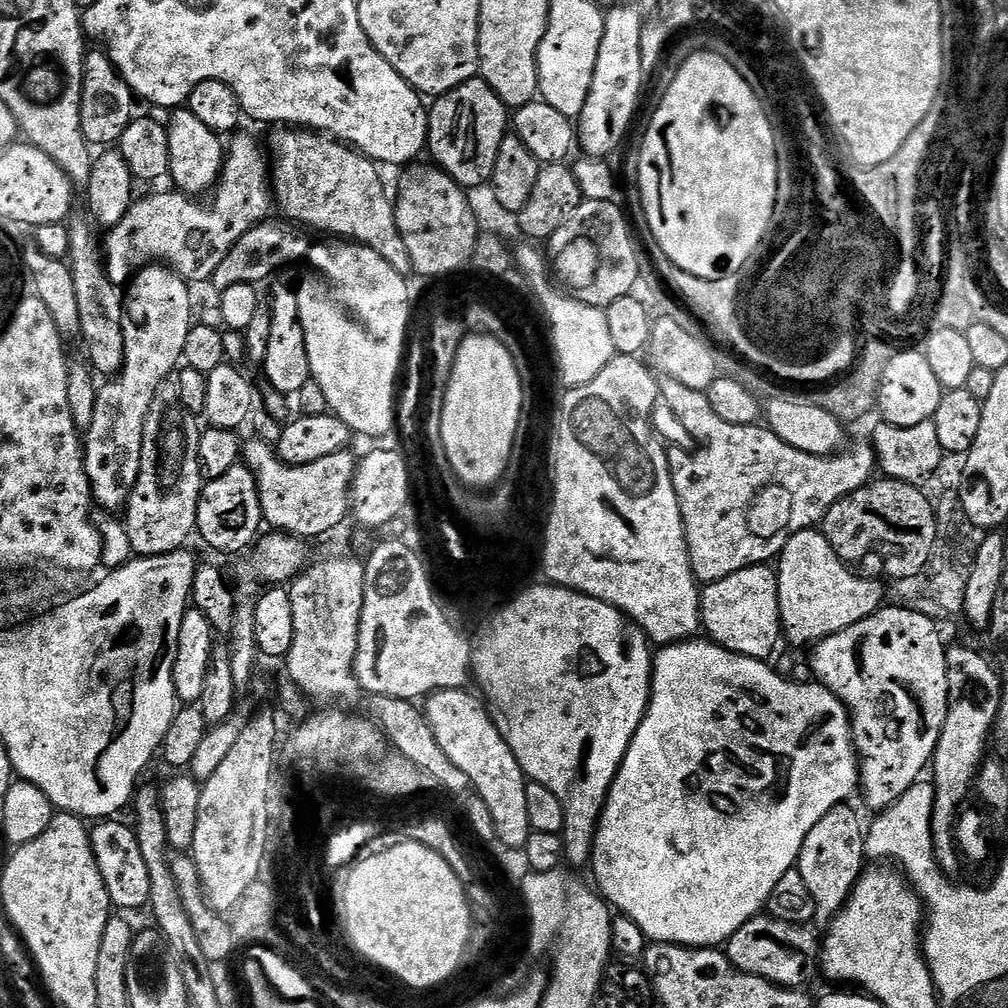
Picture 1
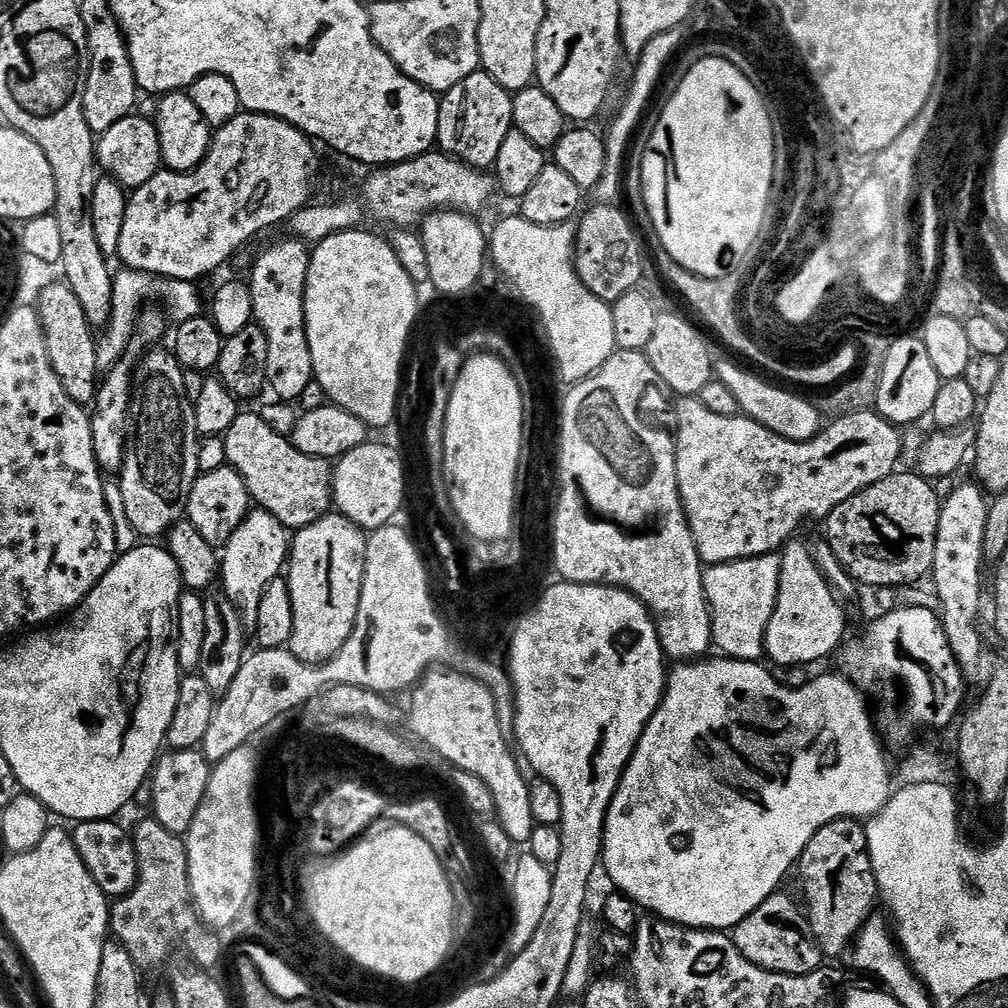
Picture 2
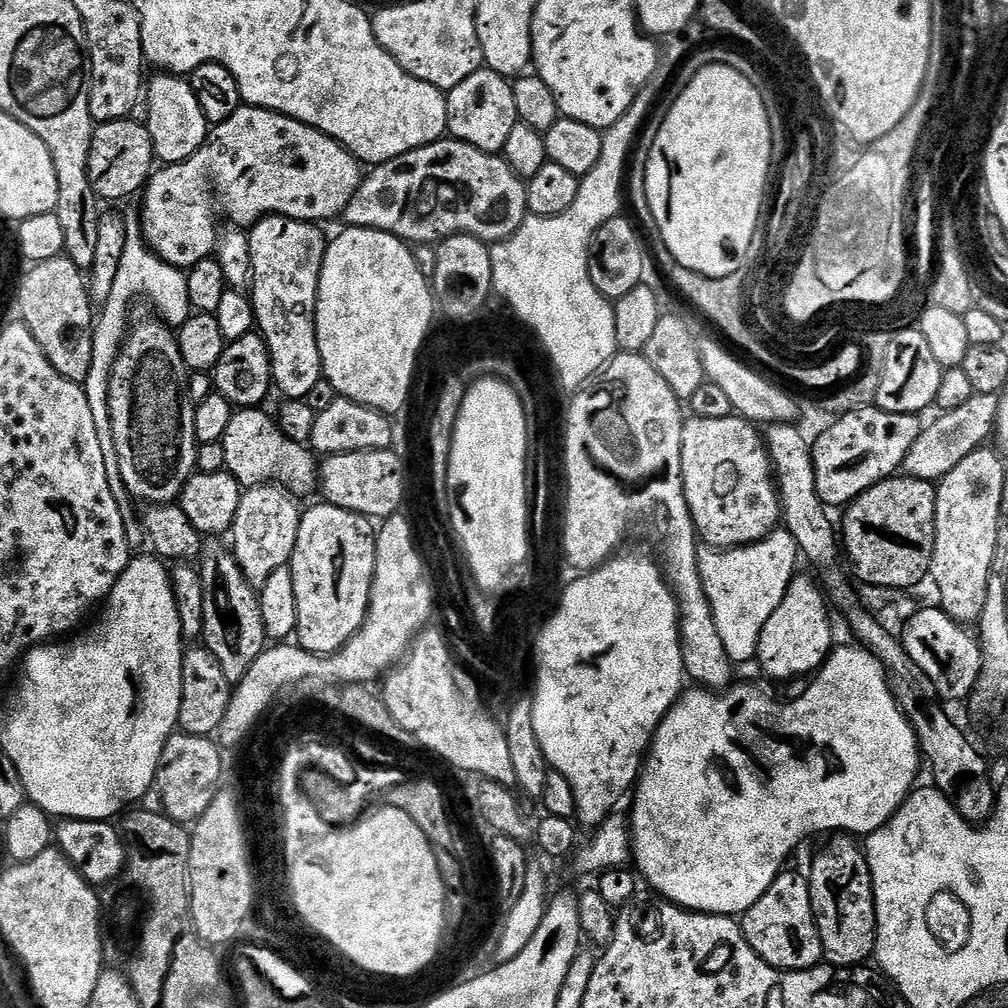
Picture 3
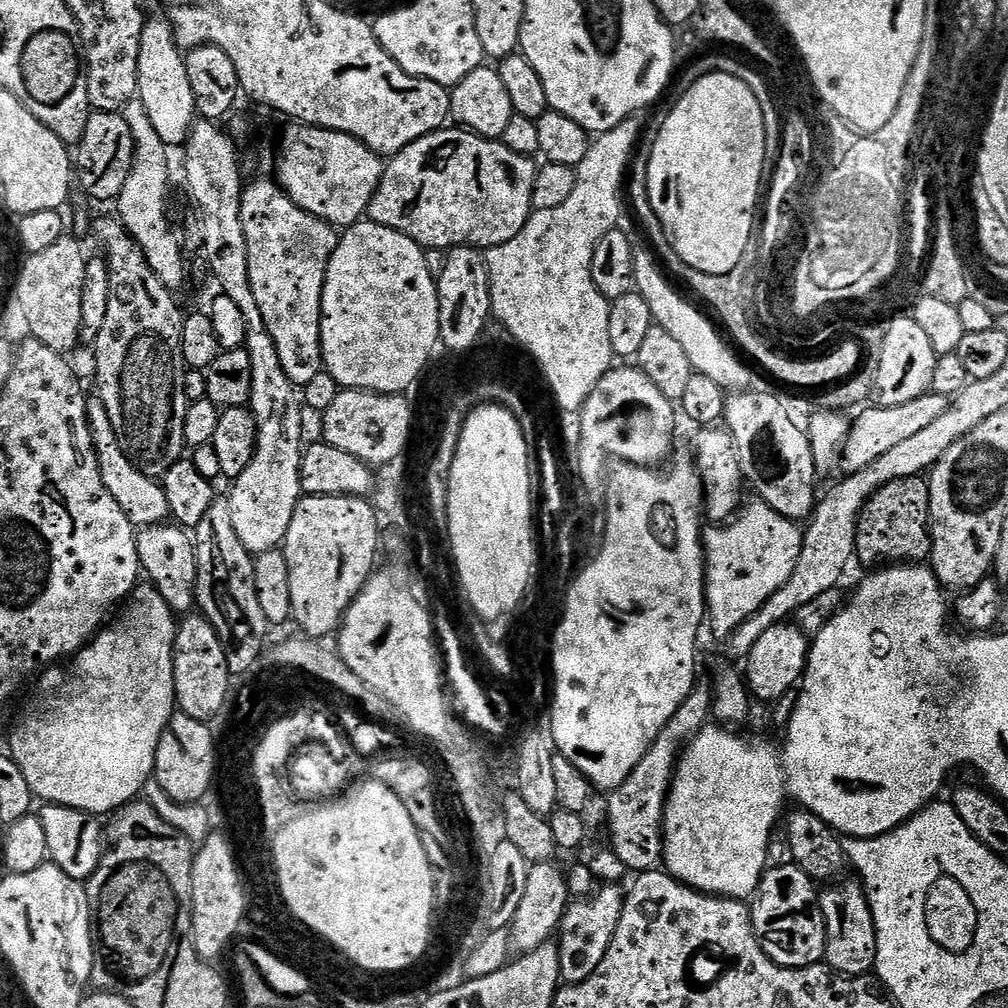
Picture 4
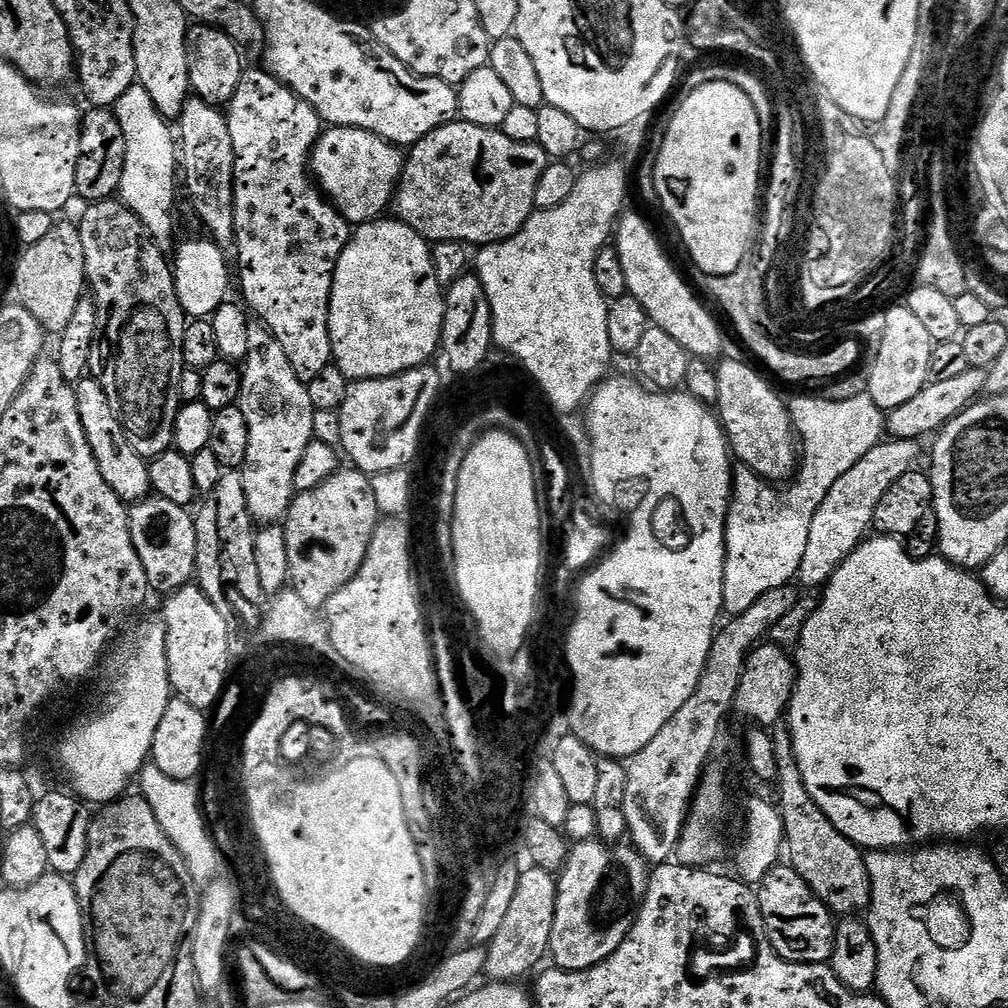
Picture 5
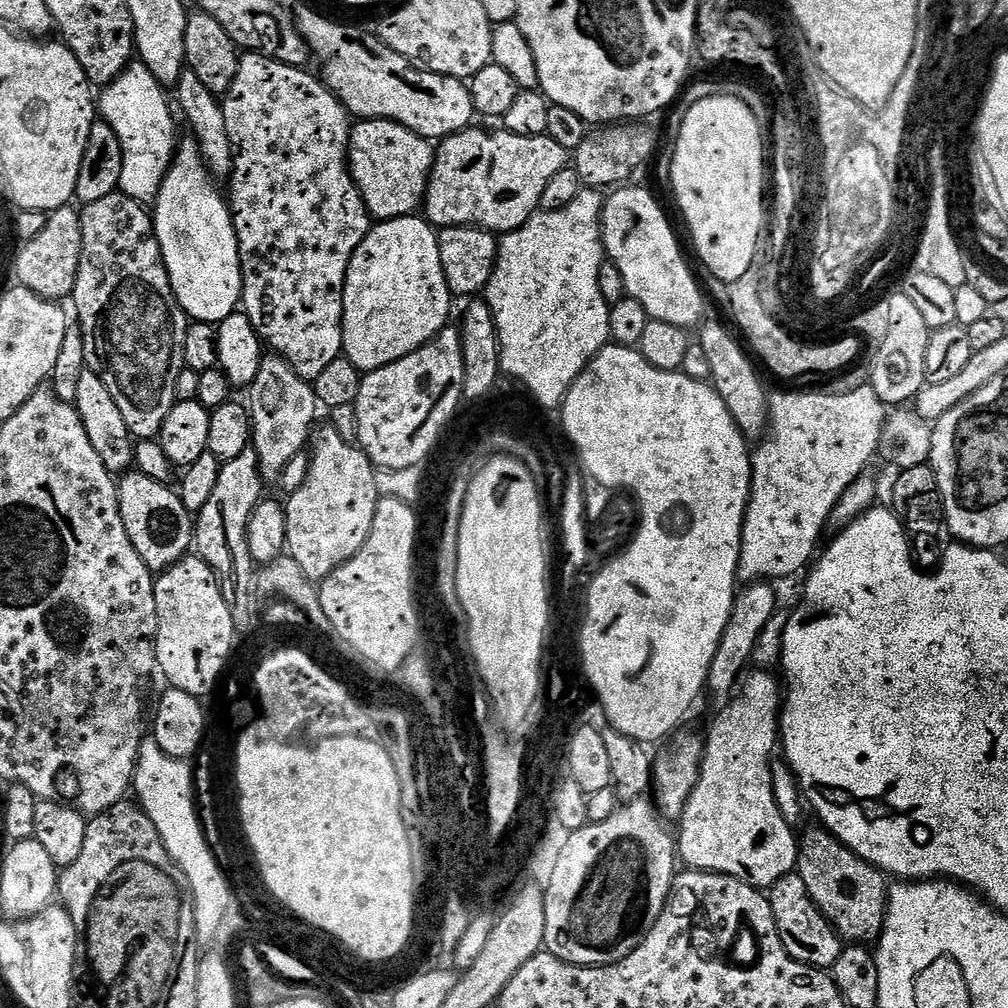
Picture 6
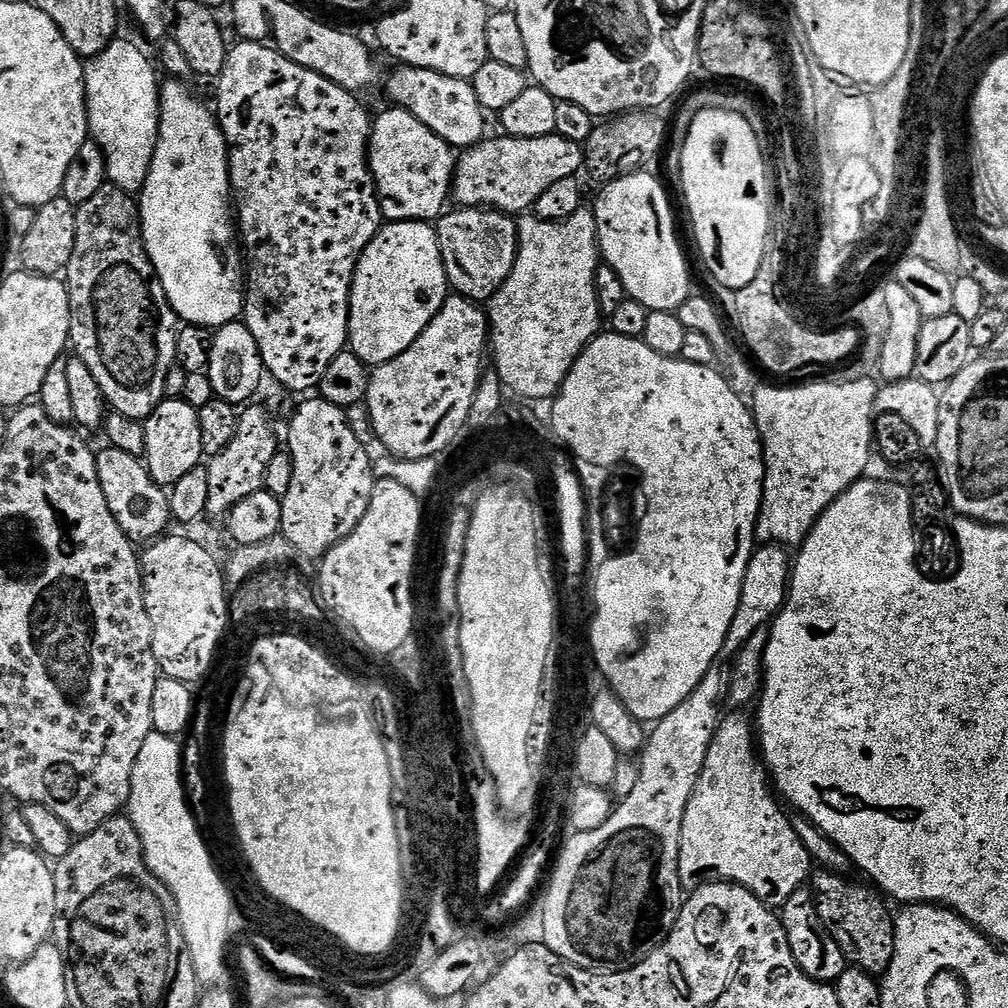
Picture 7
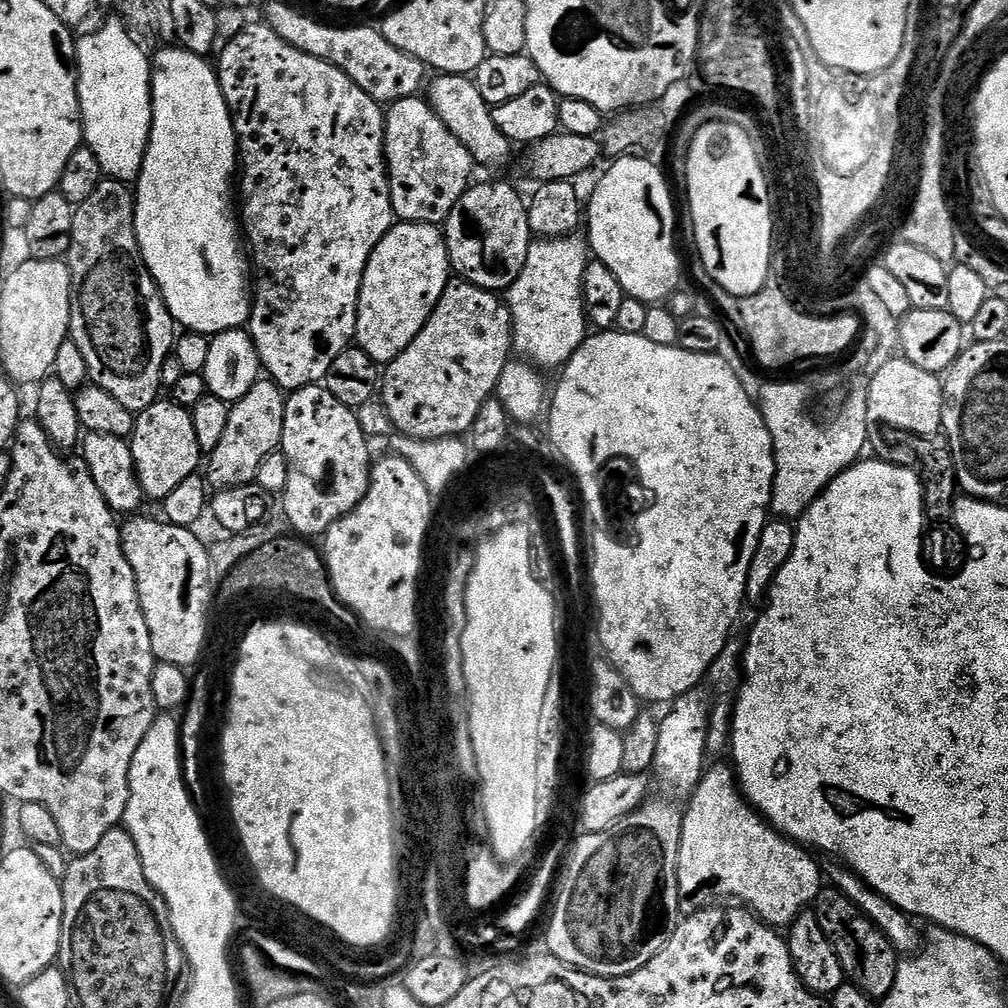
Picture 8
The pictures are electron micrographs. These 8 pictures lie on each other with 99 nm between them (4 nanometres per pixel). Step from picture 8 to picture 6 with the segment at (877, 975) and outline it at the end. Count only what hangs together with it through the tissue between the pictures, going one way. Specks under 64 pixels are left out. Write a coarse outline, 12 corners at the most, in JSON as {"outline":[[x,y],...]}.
{"outline":[[827,828],[799,837],[795,872],[856,946],[879,941],[885,873]]}

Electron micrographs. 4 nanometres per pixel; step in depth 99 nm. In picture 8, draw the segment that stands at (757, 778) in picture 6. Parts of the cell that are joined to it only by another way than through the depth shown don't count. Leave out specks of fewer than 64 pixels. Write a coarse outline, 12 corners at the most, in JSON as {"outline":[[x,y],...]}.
{"outline":[[727,763],[687,797],[680,911],[719,896],[790,926],[822,864],[773,828]]}

